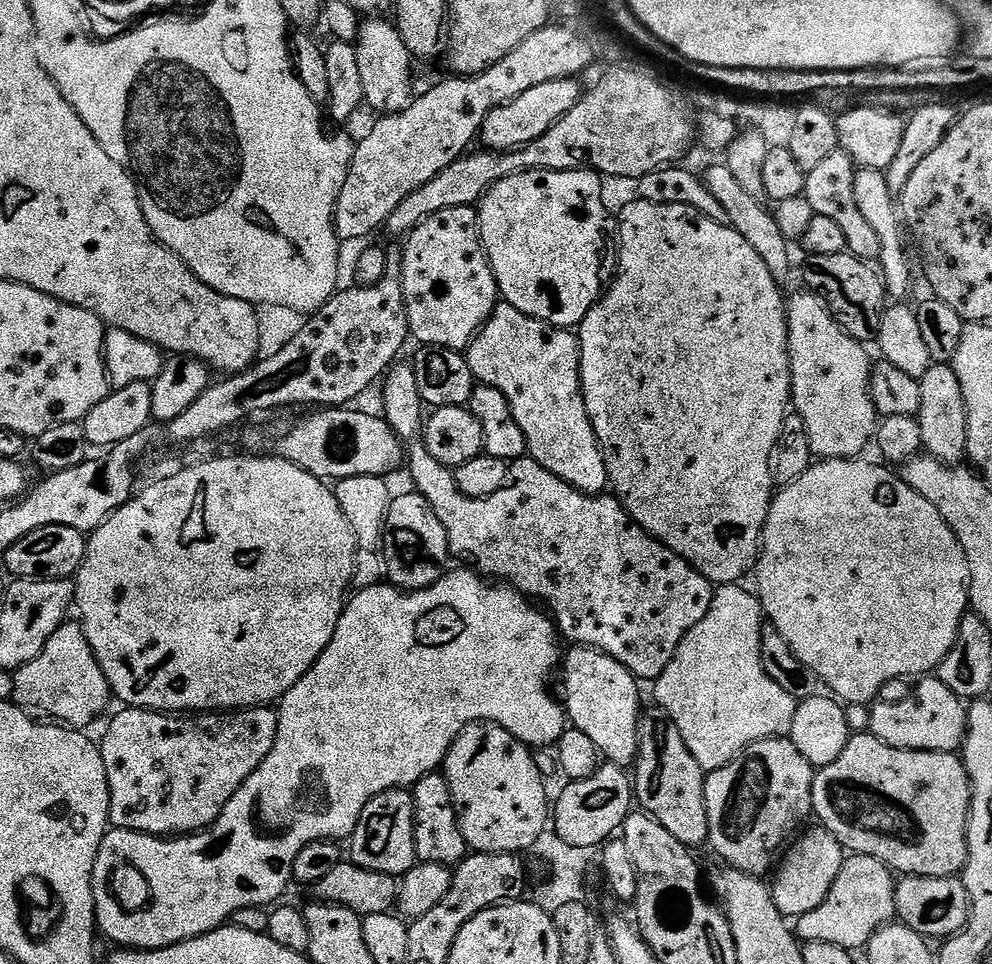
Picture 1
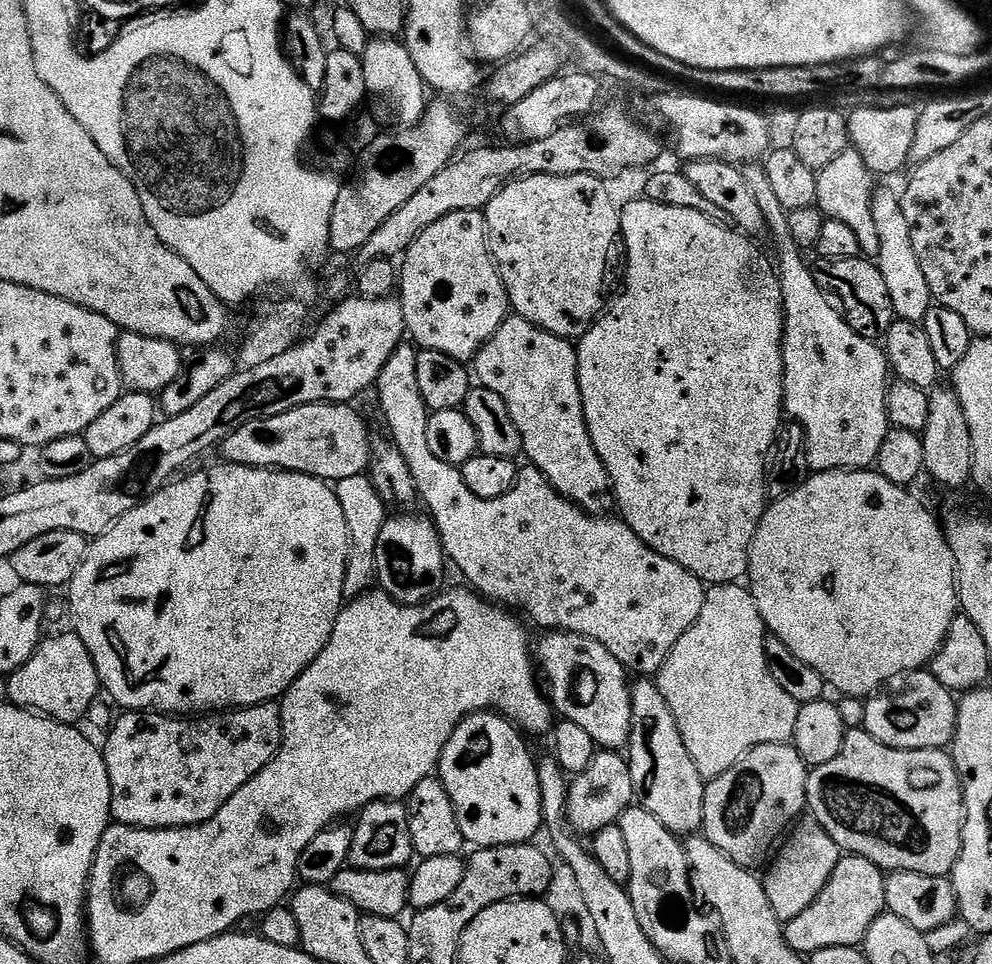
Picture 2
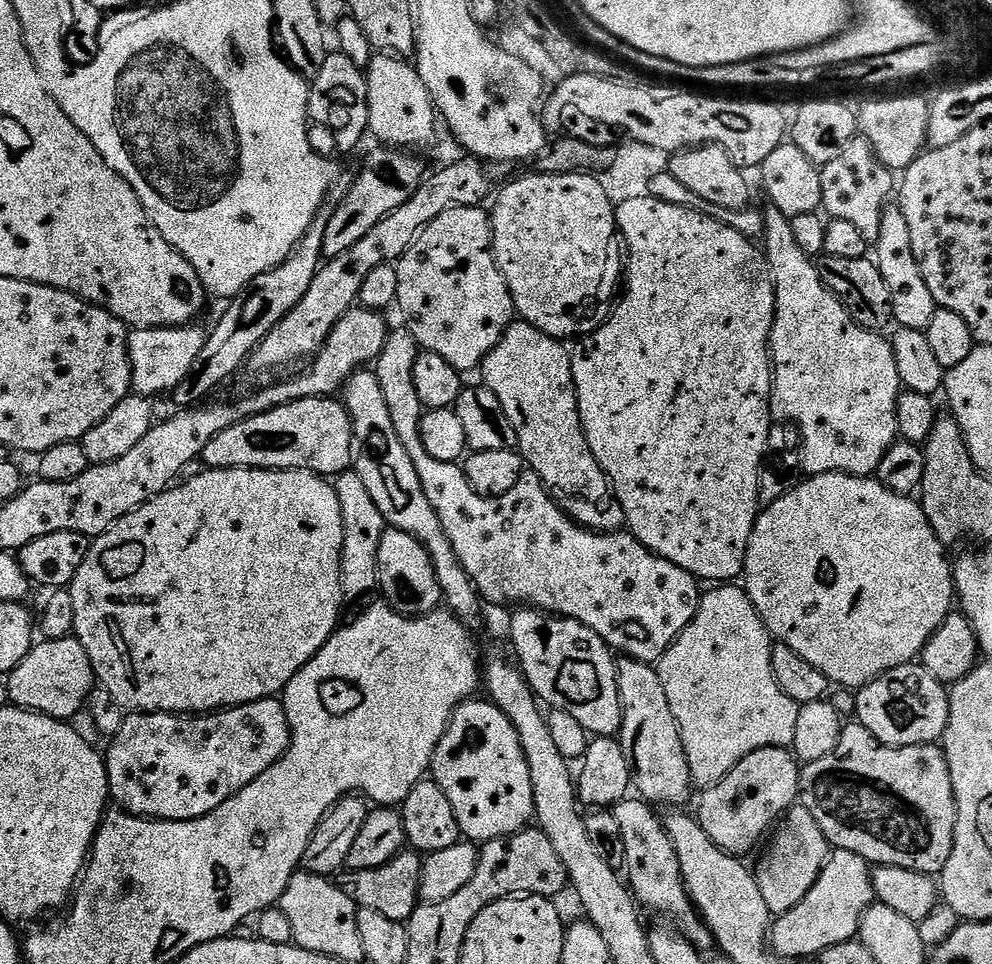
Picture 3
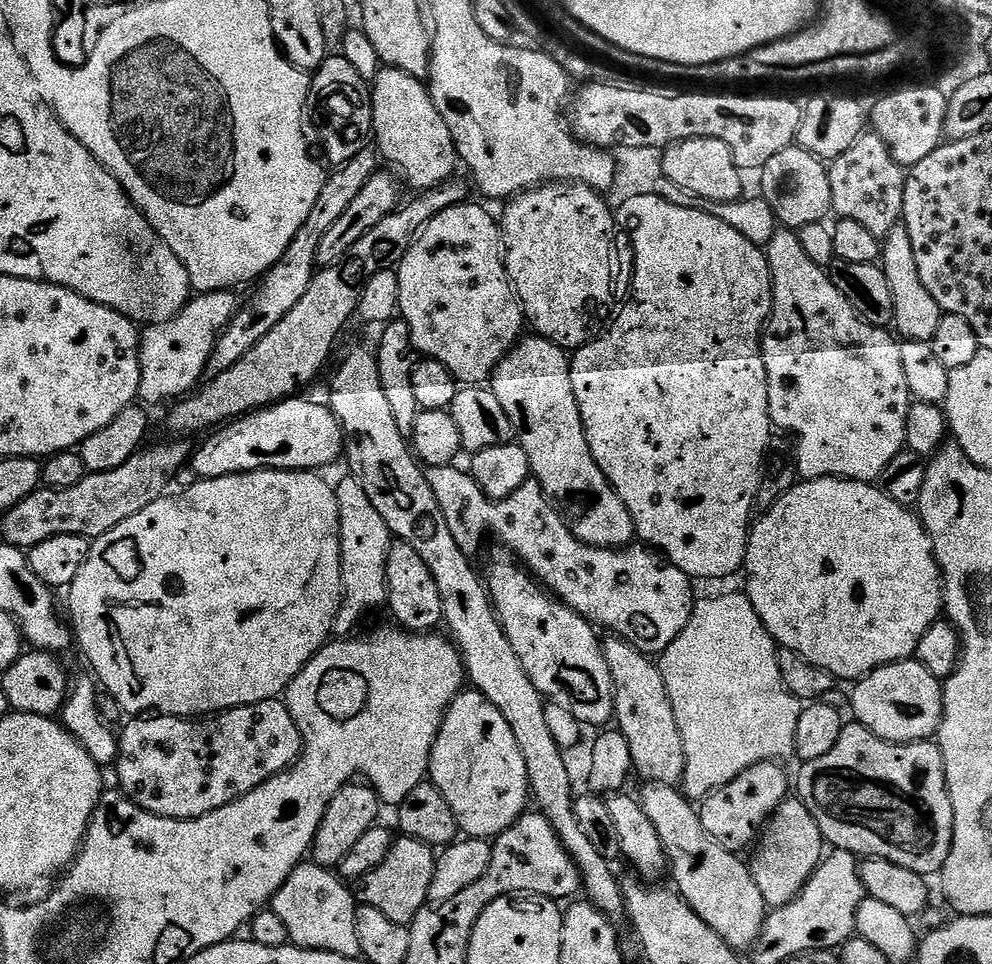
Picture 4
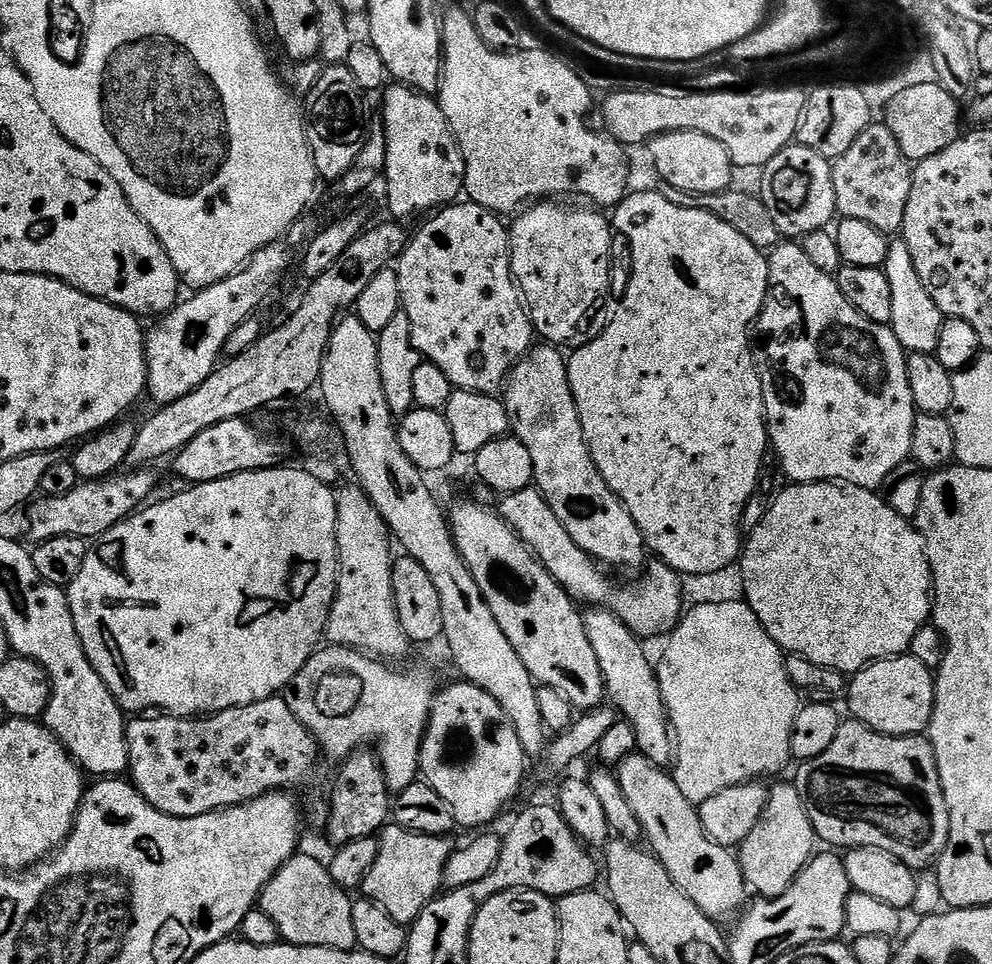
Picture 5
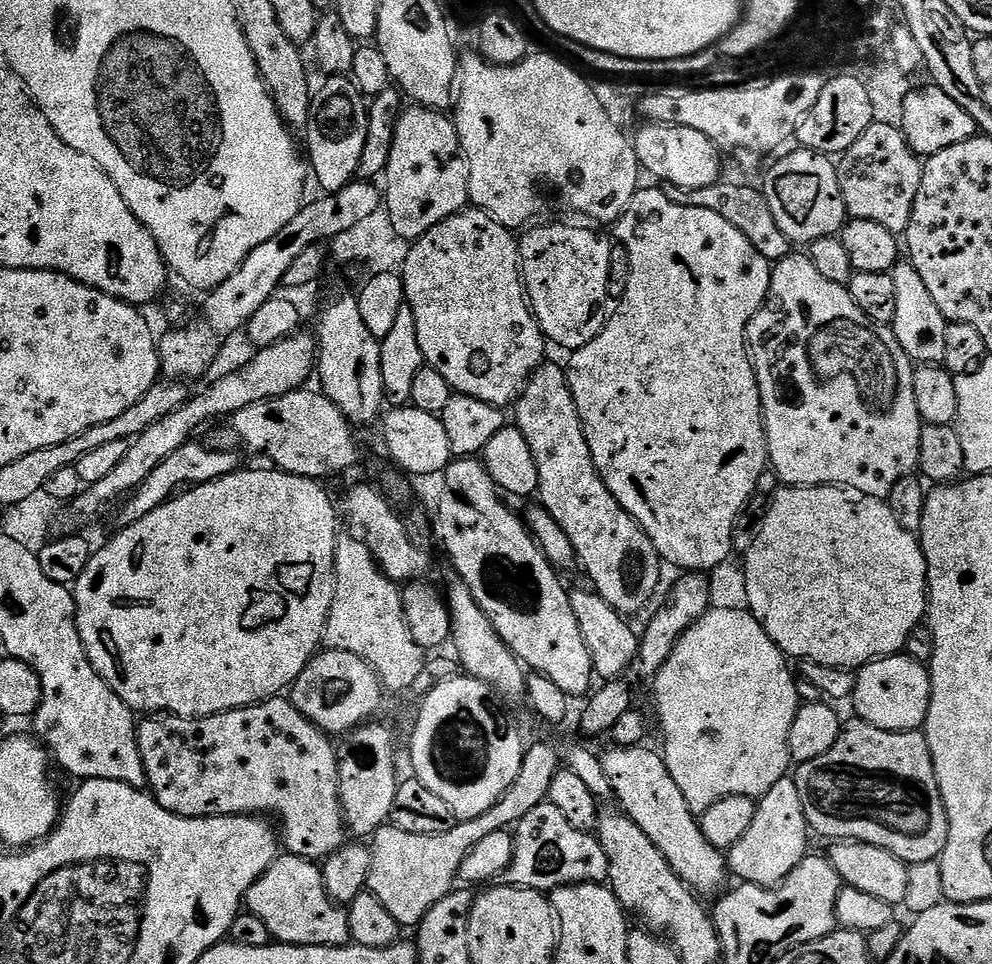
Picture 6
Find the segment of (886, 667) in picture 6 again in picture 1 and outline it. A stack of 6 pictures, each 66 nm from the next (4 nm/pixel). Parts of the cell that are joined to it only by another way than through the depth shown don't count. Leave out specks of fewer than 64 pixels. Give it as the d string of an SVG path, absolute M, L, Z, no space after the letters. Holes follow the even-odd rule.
M924 678L909 696L871 705L871 735L895 748L915 752L956 752L968 730L966 704L938 678Z

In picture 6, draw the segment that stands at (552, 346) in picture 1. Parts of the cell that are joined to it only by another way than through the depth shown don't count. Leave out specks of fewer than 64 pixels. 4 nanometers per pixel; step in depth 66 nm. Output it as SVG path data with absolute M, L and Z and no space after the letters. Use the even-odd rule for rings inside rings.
M551 362L541 364L520 393L514 411L515 427L526 438L530 454L534 454L534 466L538 466L539 503L570 538L579 567L588 571L594 591L614 610L632 618L651 602L660 584L662 561L648 535L610 494L598 474L590 446L586 446L567 371Z

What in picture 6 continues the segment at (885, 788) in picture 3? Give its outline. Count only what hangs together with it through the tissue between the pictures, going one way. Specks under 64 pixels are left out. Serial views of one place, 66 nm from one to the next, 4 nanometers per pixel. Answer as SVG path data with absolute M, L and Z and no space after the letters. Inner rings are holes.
M852 718L849 724L847 721L843 725L840 737L834 742L834 746L830 750L826 750L826 754L822 754L822 758L814 758L810 762L799 765L795 769L794 779L798 786L798 794L802 794L802 806L806 810L808 827L815 835L817 832L820 836L829 836L829 841L832 842L855 842L878 846L882 850L890 850L890 854L894 854L906 865L936 860L944 852L944 847L948 841L948 815L942 802L940 783L934 770L930 746L927 738L924 737L923 731L891 732L890 730L878 730L878 726L870 726L865 720Z

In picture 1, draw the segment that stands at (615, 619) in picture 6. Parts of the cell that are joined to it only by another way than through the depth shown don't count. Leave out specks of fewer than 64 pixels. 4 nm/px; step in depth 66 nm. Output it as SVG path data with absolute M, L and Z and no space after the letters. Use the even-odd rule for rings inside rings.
M652 706L649 712L647 709L638 722L638 750L634 761L635 768L634 796L639 807L658 822L662 822L662 826L666 826L666 830L670 830L670 834L674 834L674 838L678 838L678 842L682 842L688 848L696 850L699 849L699 844L707 845L708 815L704 797L706 773L698 766L698 762L694 762L694 754L686 750L686 742L682 742L682 734L678 734L678 726L674 726L667 712L659 706Z

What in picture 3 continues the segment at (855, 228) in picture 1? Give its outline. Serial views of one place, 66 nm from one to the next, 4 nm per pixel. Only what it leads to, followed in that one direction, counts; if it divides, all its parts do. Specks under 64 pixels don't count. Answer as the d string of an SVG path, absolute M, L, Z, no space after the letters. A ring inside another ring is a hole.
M857 138L834 158L834 162L820 168L822 182L822 208L833 220L851 222L862 233L870 246L878 242L878 230L882 230L882 214L886 207L884 200L893 199L894 172L881 162L865 138Z

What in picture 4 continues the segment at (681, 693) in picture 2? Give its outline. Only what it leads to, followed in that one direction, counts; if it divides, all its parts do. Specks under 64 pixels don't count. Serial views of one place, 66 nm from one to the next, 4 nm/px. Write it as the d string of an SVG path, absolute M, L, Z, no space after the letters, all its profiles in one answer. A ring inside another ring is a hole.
M728 592L725 596L712 596L695 605L690 622L674 638L674 642L659 657L660 673L666 682L666 694L682 734L686 766L682 791L693 802L734 782L738 774L750 766L767 760L784 762L796 750L798 718L802 702L782 682L778 666L778 645L766 630L762 618L748 601L747 595Z

